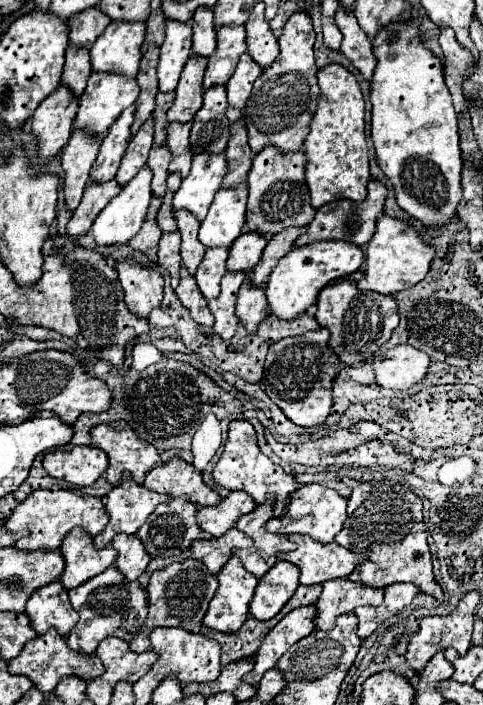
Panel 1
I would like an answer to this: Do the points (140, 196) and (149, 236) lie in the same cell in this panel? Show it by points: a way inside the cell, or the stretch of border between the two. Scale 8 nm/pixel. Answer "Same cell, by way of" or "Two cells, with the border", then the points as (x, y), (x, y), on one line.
Two cells, with the border (128, 243), (140, 231), (140, 228), (144, 223), (153, 196)

